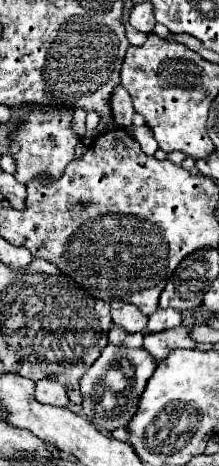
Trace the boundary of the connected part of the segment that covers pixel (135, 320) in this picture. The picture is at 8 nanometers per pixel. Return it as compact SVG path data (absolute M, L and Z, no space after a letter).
M113 301L111 303L111 317L117 327L123 327L129 333L143 333L147 325L147 317L131 303L123 301Z

